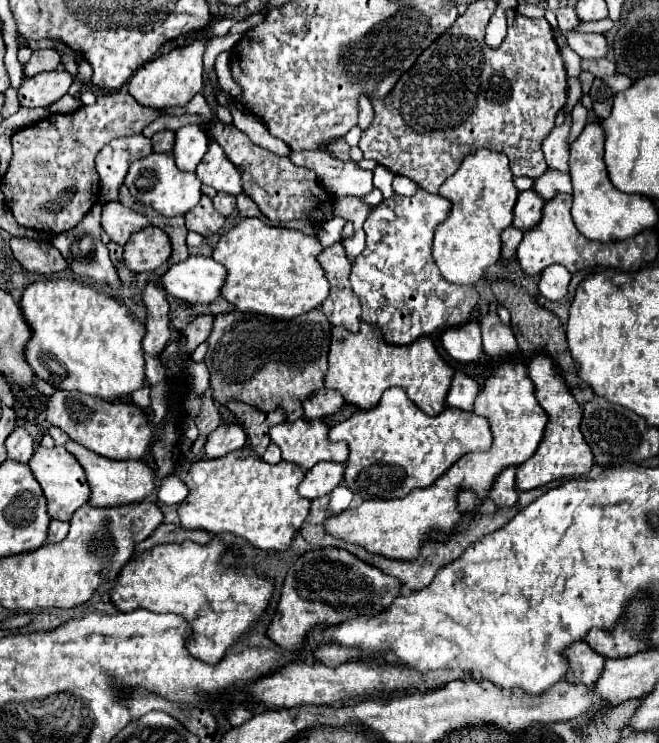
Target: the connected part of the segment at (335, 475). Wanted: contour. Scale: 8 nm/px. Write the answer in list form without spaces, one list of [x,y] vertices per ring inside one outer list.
[[[322,462],[316,464],[314,468],[306,470],[304,480],[298,486],[300,496],[314,500],[320,496],[330,494],[344,478],[344,466],[336,464],[336,462]]]

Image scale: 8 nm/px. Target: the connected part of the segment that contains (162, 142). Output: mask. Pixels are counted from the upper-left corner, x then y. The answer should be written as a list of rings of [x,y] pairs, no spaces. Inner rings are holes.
[[[160,130],[152,136],[154,152],[172,152],[174,146],[174,132],[172,130]]]

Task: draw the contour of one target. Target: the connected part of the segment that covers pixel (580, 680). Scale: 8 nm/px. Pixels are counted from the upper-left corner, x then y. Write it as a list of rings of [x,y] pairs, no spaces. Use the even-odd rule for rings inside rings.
[[[576,642],[570,648],[566,648],[564,656],[568,660],[568,672],[564,676],[566,682],[586,686],[594,686],[598,682],[606,662],[604,656],[596,654],[588,644],[582,642]]]

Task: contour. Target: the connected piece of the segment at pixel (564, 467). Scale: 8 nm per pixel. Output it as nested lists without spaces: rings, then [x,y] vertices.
[[[538,354],[530,360],[528,370],[530,370],[530,378],[536,386],[536,398],[548,414],[548,424],[546,424],[544,436],[542,436],[542,442],[538,446],[538,452],[534,452],[534,456],[530,460],[526,460],[526,464],[522,464],[522,468],[518,468],[518,472],[516,472],[516,486],[522,492],[544,486],[544,484],[548,484],[552,480],[560,480],[560,478],[588,476],[588,472],[594,464],[594,454],[580,432],[582,408],[570,394],[568,386],[562,382],[562,376],[554,368],[554,362],[546,354]]]

